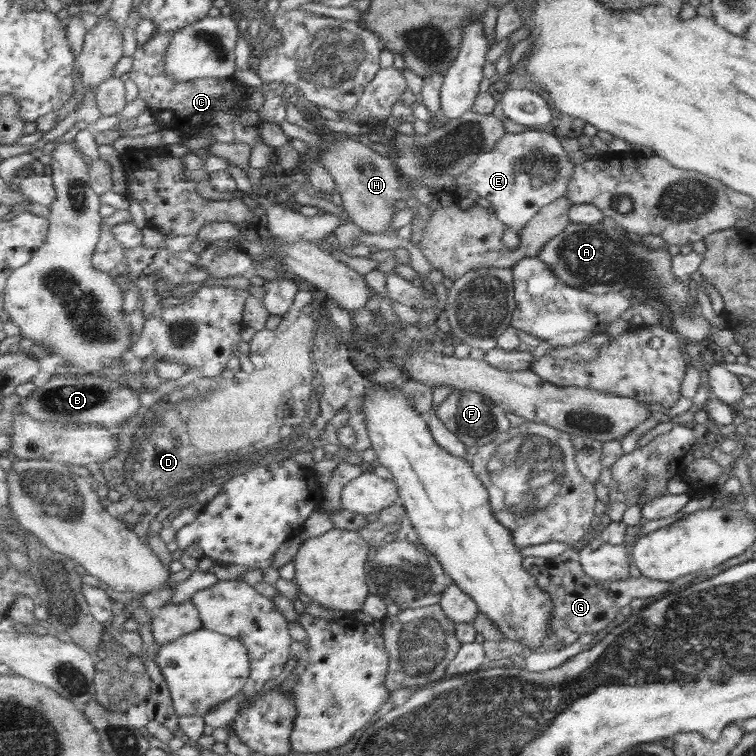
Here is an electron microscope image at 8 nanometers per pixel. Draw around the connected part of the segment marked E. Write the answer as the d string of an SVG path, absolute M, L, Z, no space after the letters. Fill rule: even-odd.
M531 128L520 134L505 134L495 146L467 169L463 176L454 180L454 188L475 191L479 197L491 204L491 210L505 224L501 242L507 250L519 246L519 230L541 207L563 197L573 164L558 137L545 132L543 128Z

